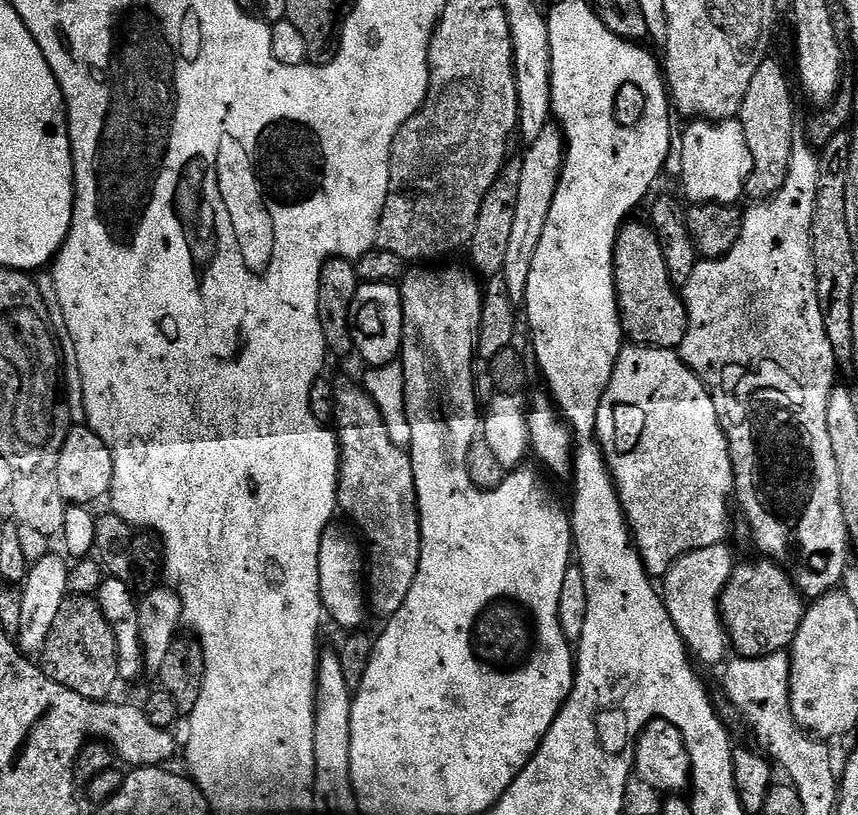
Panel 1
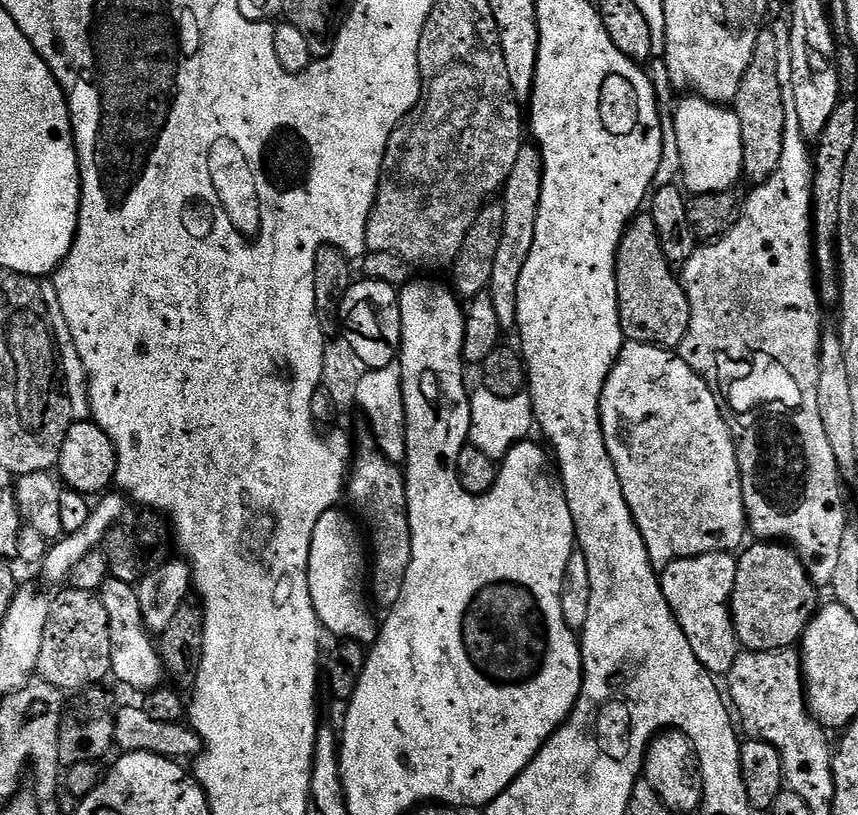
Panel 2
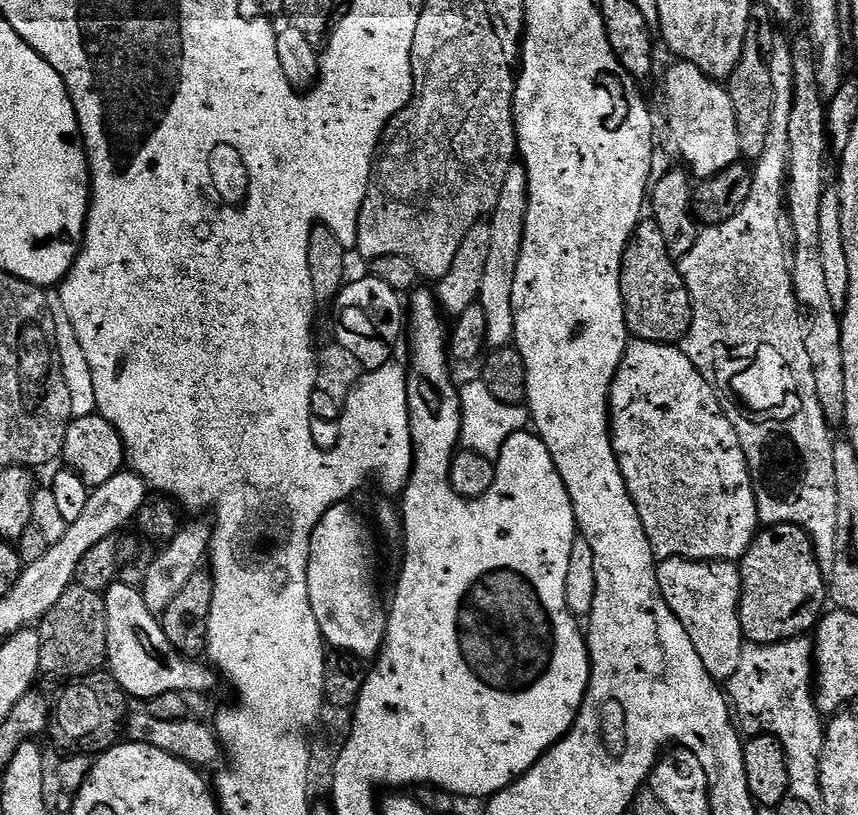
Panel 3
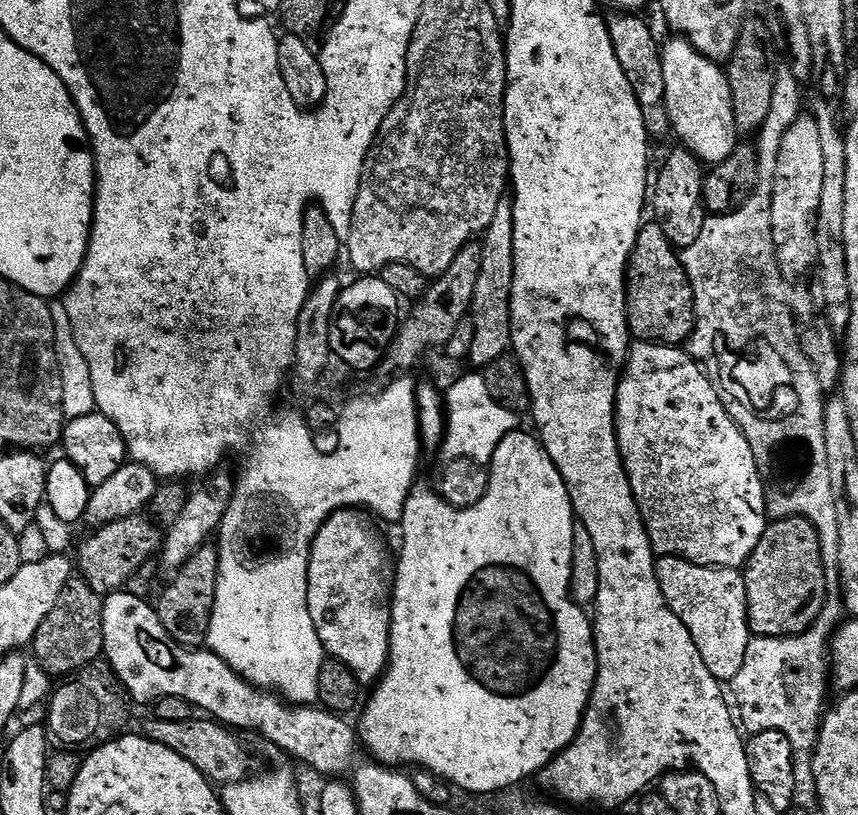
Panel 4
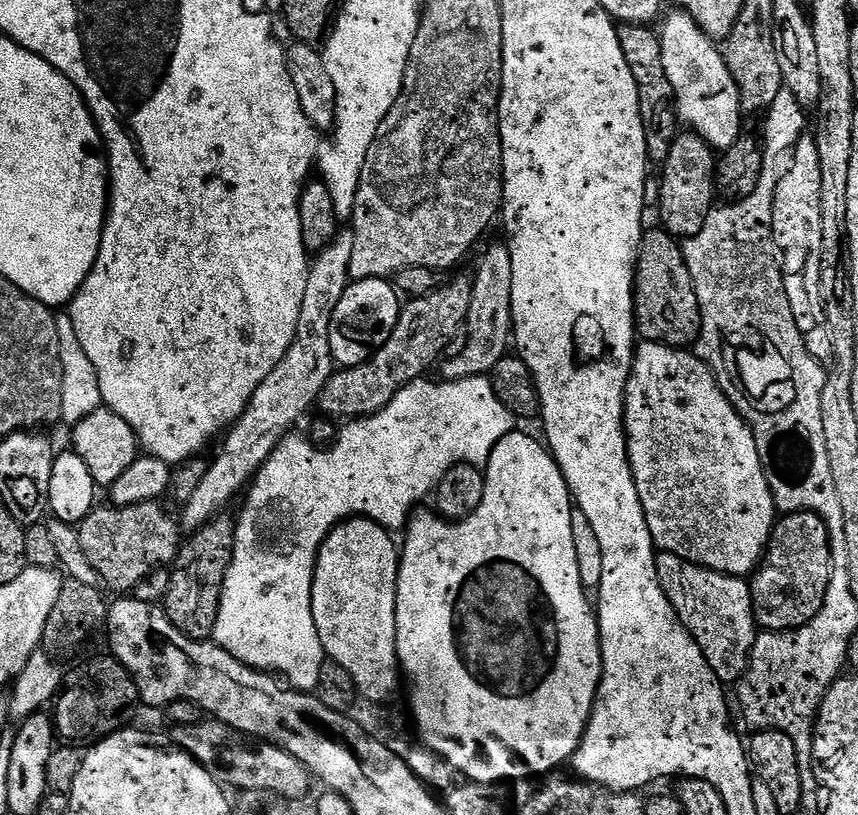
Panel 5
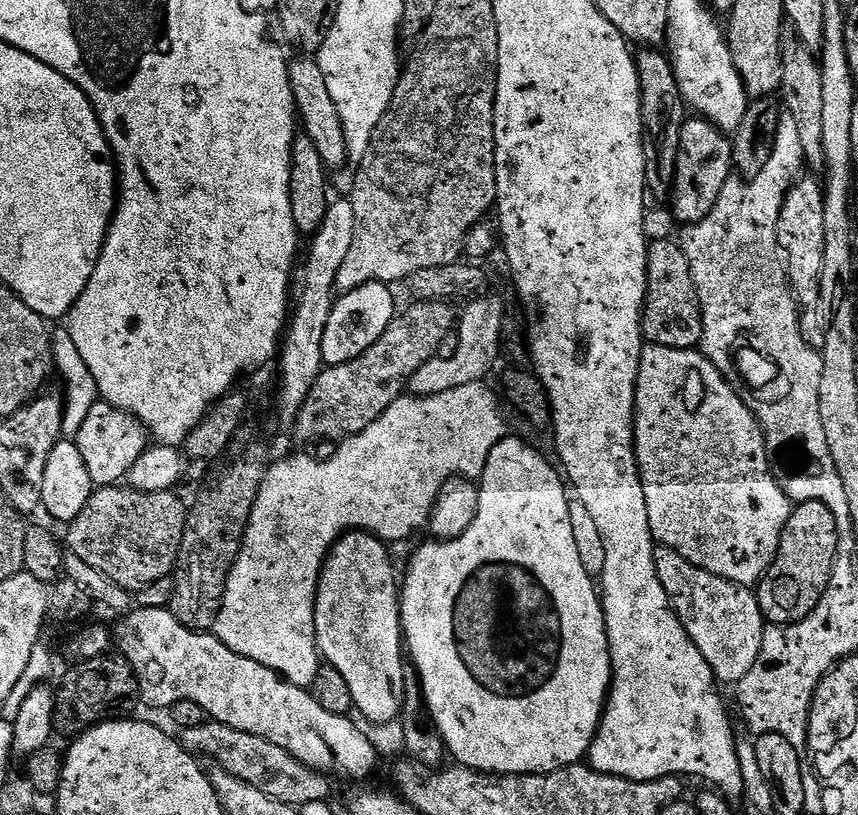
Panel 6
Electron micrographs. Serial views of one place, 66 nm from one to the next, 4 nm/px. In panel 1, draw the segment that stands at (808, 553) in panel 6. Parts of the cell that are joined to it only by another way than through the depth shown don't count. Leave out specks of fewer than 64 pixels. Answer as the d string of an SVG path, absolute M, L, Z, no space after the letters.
M759 559L752 560L749 564L737 563L720 595L720 621L728 631L728 638L735 655L746 659L791 649L806 611L805 597L796 589L796 583L788 577L785 568L780 567L775 560Z

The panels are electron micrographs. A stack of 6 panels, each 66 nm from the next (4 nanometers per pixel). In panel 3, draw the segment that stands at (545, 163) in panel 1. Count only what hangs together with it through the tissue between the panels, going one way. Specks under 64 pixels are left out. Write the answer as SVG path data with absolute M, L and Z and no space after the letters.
M514 166L510 174L506 174L506 186L498 198L498 206L490 217L490 259L486 262L486 278L482 278L482 290L478 301L486 314L487 347L492 350L507 348L514 340L514 278L522 254L527 209L528 171L522 166Z

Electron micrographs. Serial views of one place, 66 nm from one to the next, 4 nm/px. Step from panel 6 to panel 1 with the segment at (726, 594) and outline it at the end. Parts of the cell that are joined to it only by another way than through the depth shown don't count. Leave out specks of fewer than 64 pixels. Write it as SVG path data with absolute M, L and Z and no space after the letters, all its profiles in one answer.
M722 543L687 552L685 556L673 562L668 575L662 580L662 595L666 610L689 653L701 665L704 663L720 666L730 656L728 631L720 621L720 595L734 567L732 552L728 547L727 543Z

